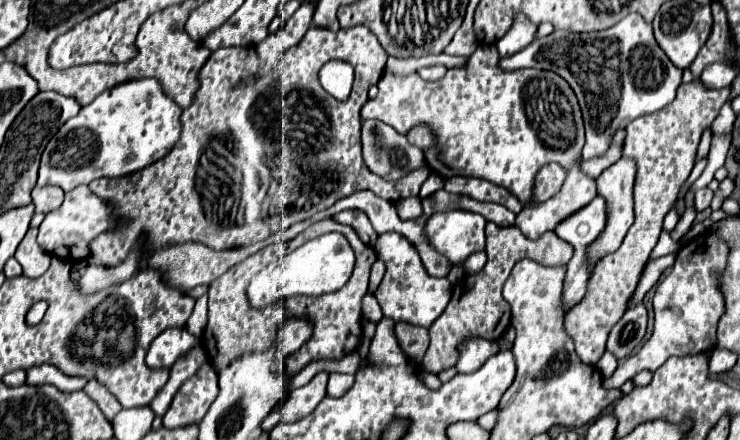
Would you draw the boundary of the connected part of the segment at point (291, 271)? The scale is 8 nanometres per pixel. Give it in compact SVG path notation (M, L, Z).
M330 233L330 235L322 235L320 239L312 239L302 247L298 247L296 251L292 251L290 255L286 255L284 261L280 263L276 283L278 289L314 291L314 297L318 297L344 287L344 283L352 275L352 269L354 269L354 251L350 243L346 241L344 235Z

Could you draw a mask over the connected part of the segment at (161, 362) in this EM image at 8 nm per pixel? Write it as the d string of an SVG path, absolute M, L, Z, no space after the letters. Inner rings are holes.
M186 327L180 329L168 329L160 333L146 355L148 367L160 369L160 367L172 367L180 357L190 353L196 347L196 337L186 331Z

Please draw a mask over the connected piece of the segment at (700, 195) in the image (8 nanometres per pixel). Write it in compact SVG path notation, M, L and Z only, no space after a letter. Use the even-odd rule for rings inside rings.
M704 187L704 189L698 189L698 191L696 191L696 197L694 197L694 209L696 209L696 213L704 211L706 207L710 207L712 195L714 195L714 193L712 193L708 187Z

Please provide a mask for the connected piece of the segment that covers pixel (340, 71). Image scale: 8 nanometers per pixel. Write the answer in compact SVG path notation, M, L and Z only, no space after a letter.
M330 61L320 71L320 83L324 91L338 101L348 99L352 91L352 81L354 81L354 71L344 61Z

